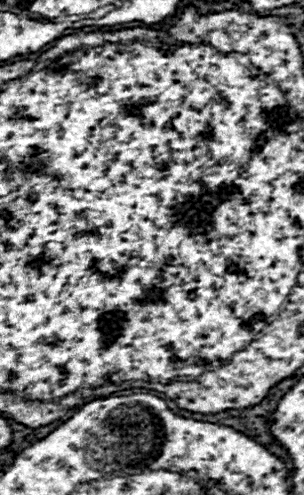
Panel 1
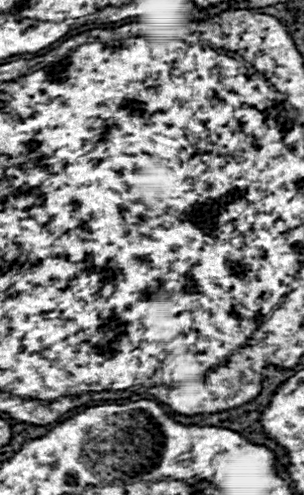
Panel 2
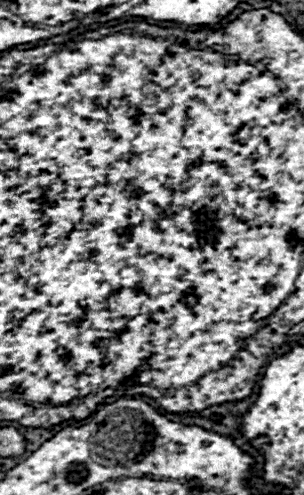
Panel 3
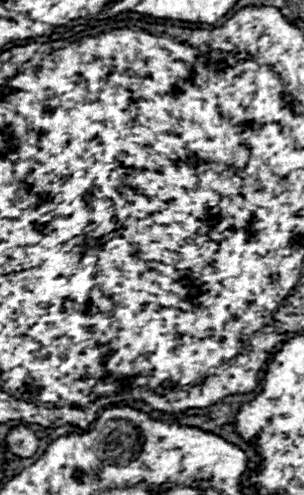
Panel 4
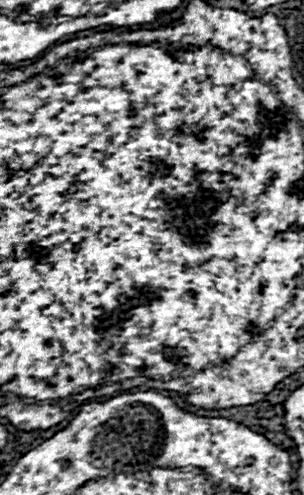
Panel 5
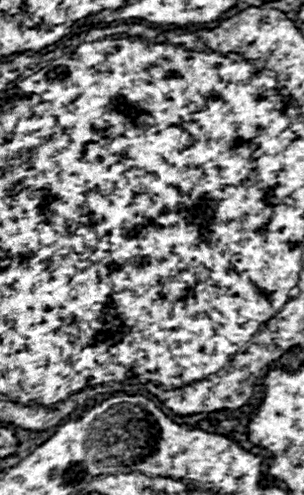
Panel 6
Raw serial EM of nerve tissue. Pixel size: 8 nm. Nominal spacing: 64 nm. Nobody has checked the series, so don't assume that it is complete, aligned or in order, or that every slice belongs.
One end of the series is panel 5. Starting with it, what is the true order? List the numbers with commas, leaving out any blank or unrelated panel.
5, 1, 2, 6, 3, 4

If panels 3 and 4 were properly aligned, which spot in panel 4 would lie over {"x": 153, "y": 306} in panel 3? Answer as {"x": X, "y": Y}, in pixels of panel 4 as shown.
{"x": 157, "y": 303}

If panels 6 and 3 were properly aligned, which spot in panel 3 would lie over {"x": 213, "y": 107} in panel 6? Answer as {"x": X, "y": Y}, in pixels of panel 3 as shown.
{"x": 215, "y": 107}

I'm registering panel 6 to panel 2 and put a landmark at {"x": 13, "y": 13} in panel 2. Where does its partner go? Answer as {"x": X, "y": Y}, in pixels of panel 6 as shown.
{"x": 19, "y": 12}

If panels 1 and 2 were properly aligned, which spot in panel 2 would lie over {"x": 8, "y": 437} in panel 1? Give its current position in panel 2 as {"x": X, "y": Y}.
{"x": 4, "y": 433}

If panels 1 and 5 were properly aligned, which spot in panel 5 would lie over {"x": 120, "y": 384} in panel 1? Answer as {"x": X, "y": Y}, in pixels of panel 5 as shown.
{"x": 121, "y": 381}

